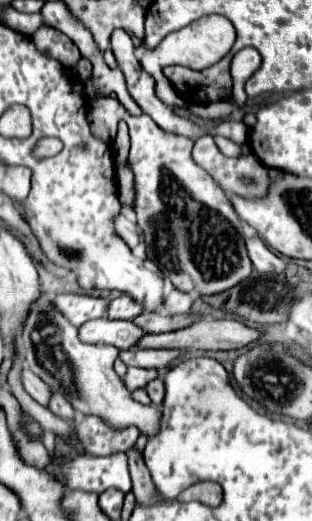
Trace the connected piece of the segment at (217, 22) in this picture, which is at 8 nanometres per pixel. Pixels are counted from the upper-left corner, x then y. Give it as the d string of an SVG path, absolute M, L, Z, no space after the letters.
M203 16L203 18L195 20L193 24L167 34L157 48L147 48L145 44L141 44L143 46L141 66L147 74L151 74L155 78L155 92L157 92L159 100L171 108L182 108L185 107L186 101L177 94L171 82L163 75L162 69L169 64L183 64L189 68L207 68L207 66L219 62L231 50L233 42L235 42L235 28L227 18Z

